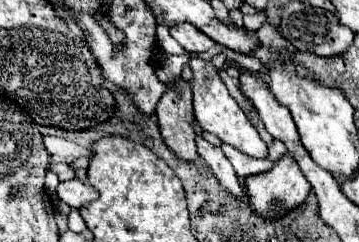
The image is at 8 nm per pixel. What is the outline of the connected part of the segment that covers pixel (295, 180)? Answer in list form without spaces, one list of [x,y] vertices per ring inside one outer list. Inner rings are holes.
[[[283,154],[273,164],[271,170],[255,174],[255,176],[249,176],[245,180],[245,186],[247,186],[247,196],[251,200],[251,206],[261,216],[267,216],[267,218],[279,218],[279,216],[283,216],[287,210],[303,204],[305,198],[307,198],[307,194],[311,192],[311,184],[307,182],[307,178],[303,176],[303,172],[295,164],[295,158],[289,156],[289,154]]]

